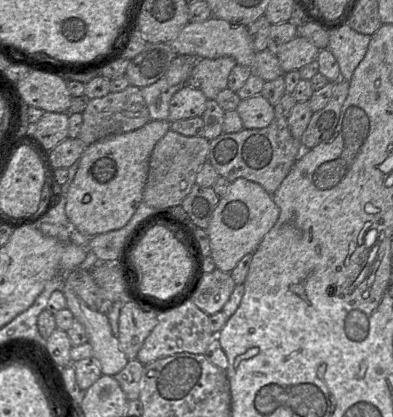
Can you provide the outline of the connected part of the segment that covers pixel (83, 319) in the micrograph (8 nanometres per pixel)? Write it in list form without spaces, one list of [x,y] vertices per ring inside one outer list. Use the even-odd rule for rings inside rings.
[[[62,286],[61,290],[66,298],[67,308],[87,331],[88,342],[93,347],[93,357],[97,359],[102,375],[116,375],[129,360],[112,332],[107,315],[88,307],[69,286]]]

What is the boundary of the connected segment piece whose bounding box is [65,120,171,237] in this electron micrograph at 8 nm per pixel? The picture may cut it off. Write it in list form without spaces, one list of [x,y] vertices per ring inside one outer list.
[[[150,120],[139,129],[110,135],[85,147],[67,193],[69,226],[89,237],[124,227],[143,200],[152,151],[170,127],[168,120]]]

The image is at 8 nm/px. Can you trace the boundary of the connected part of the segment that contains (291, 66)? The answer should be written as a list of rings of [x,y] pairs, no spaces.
[[[297,35],[281,47],[277,57],[283,73],[288,73],[317,60],[319,52],[320,49],[313,42]]]

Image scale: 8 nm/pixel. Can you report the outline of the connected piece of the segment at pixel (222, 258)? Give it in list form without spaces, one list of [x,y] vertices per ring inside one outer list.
[[[237,178],[229,185],[227,193],[220,198],[214,209],[211,221],[207,227],[210,239],[211,257],[217,269],[231,273],[240,260],[247,254],[253,254],[264,236],[273,228],[280,215],[280,209],[273,200],[273,194],[269,194],[260,184]]]

